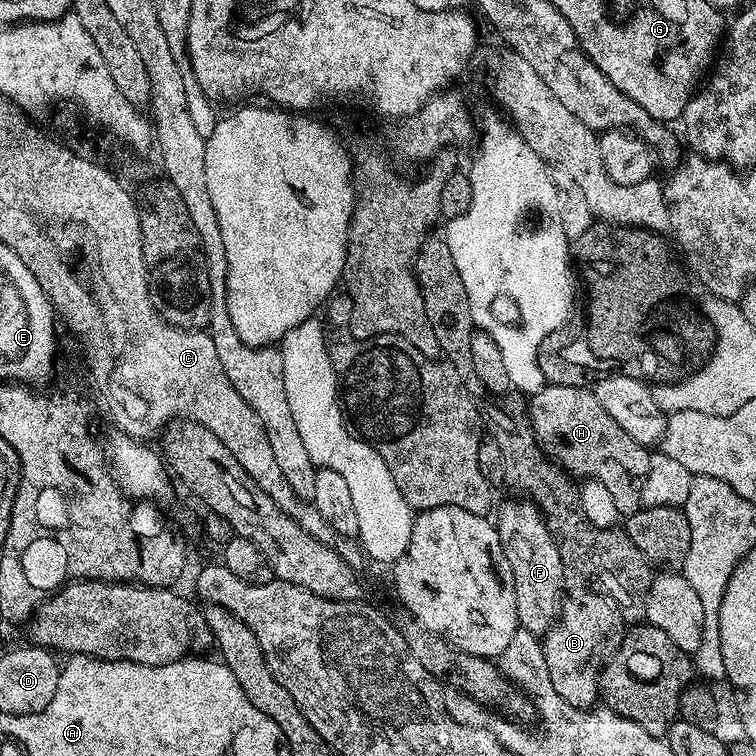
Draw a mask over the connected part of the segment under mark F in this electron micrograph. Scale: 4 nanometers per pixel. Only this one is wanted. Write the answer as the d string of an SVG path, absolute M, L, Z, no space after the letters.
M524 504L502 505L500 520L495 521L495 526L506 554L506 562L510 562L510 570L514 574L516 623L523 631L540 638L552 629L560 615L560 591L566 583L566 575L558 546L548 532L543 512L536 506L529 507Z

